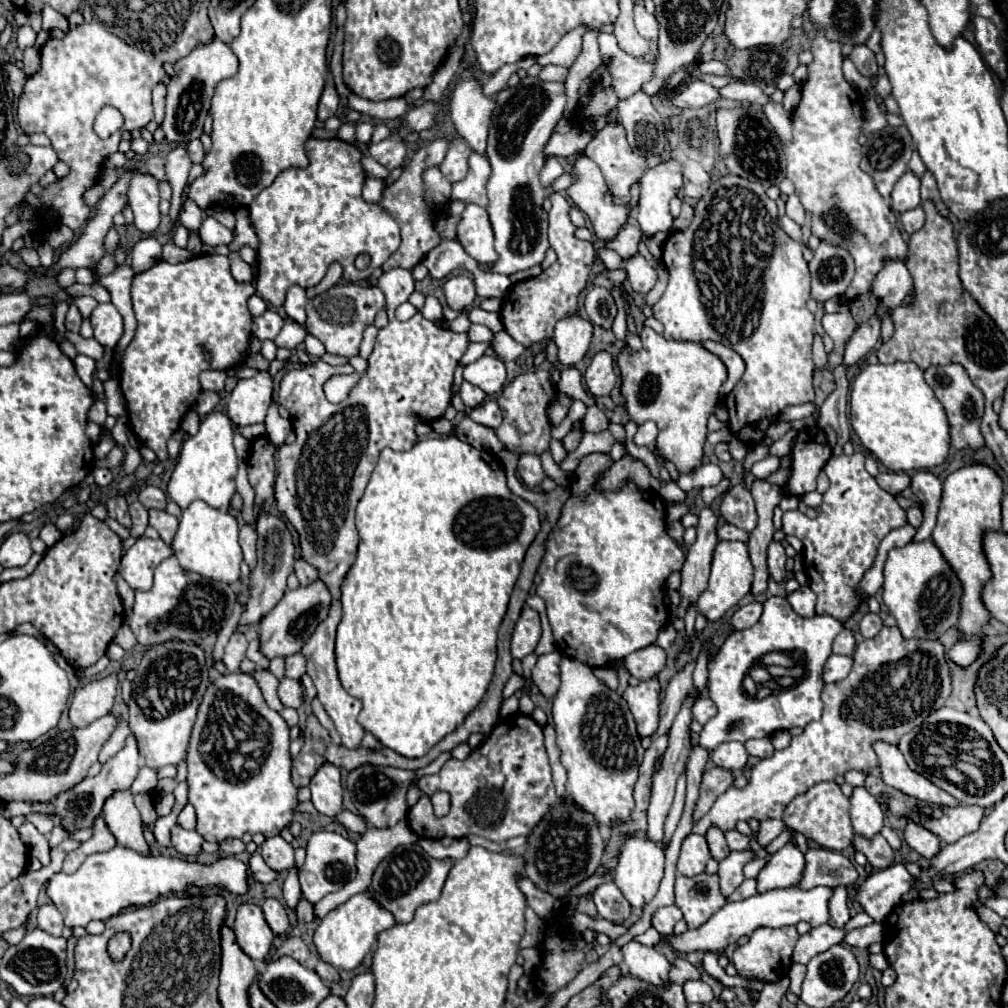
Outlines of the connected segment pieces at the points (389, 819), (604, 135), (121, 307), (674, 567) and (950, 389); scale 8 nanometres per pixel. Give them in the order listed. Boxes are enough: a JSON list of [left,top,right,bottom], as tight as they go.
[[348,753,450,827],[586,123,646,203],[98,265,136,363],[536,453,684,695],[924,363,984,449]]

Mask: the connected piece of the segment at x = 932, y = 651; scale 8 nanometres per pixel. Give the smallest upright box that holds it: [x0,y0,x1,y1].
[692,627,952,835]

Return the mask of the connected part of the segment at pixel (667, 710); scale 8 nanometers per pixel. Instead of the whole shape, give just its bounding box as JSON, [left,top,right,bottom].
[658,661,694,735]

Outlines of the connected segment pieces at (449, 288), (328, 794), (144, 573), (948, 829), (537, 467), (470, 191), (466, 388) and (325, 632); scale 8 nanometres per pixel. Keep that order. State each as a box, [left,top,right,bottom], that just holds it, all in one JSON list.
[[444,275,476,311],[310,763,342,817],[120,539,172,591],[864,775,984,843],[518,455,546,489],[452,153,490,207],[460,381,486,409],[278,269,470,749]]

